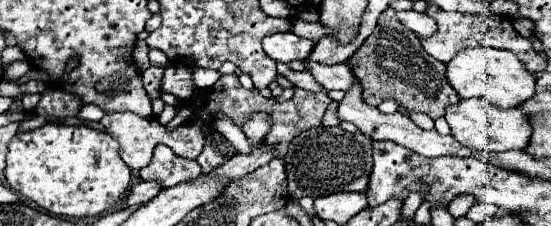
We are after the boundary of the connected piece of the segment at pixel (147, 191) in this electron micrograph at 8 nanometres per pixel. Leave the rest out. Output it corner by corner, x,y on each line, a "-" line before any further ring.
141,181
139,185
131,187
131,191
125,197
125,207
129,205
137,205
137,203
147,203
151,201
159,191
161,191
161,183
159,181

